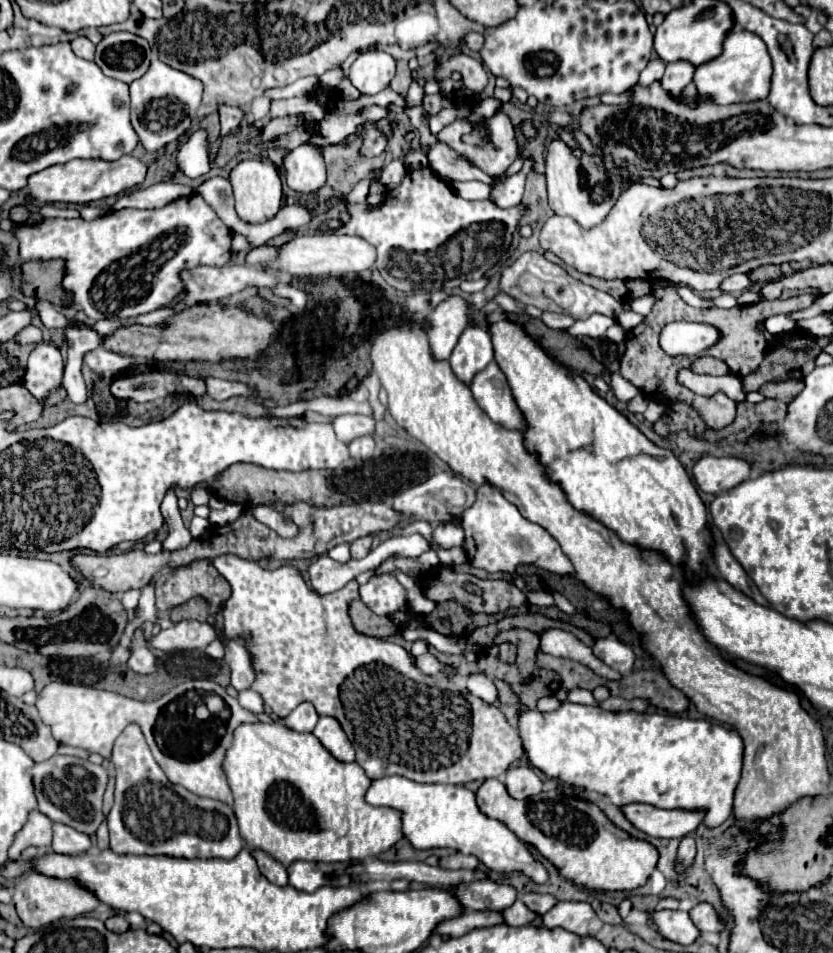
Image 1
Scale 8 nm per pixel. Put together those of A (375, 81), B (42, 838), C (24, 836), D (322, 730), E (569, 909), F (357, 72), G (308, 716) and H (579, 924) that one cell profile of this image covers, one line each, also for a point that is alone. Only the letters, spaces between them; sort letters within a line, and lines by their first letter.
A F
B C
D
E H
G

